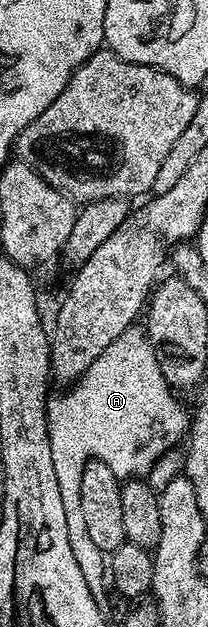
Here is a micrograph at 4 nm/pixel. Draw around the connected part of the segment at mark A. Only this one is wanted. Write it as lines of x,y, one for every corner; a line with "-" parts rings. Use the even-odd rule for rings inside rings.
133,325
123,331
120,336
112,341
101,352
94,363
92,363
92,367
88,369
84,373
82,377
78,379
72,386
69,386
66,390
62,391
62,394
56,395
53,394
47,398
46,403
46,422
48,423
49,429
49,442
51,444
52,450
52,463
55,464
56,470
56,479
59,480
60,484
60,495
64,504
64,513
68,517
68,533
69,533
69,543
72,546
72,555
75,556
77,563
80,566
80,571
84,574
84,579
87,580
88,589
92,593
92,597
96,599
96,603
98,606
105,608
107,606
106,602
106,589
108,593
108,565
106,562
106,555
100,551
100,549
96,546
96,543
93,542
91,538
88,537
87,528
84,527
84,519
82,517
82,513
80,511
79,505
79,495
80,495
80,482
83,479
84,467
90,461
102,461
106,462
109,468
112,469
114,473
117,474
119,480
127,481
134,479
142,479
145,478
151,469
153,468
156,460
160,459
164,453
169,451
170,449
177,448
182,440
187,436
189,430
189,422
190,417
188,411
186,413
185,409
182,407
181,403
178,401
177,397
179,397
167,383
167,380
164,379
163,372
160,371
160,365
156,362
156,355
154,348
152,347
149,338
146,336
145,330
140,328
139,326

